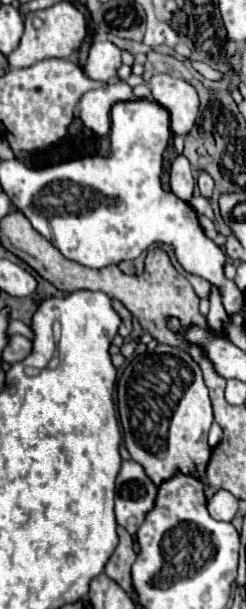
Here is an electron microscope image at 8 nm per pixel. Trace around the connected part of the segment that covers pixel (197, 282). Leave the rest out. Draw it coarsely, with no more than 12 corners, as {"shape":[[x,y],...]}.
{"shape":[[181,271],[199,297],[209,295],[209,281]]}

